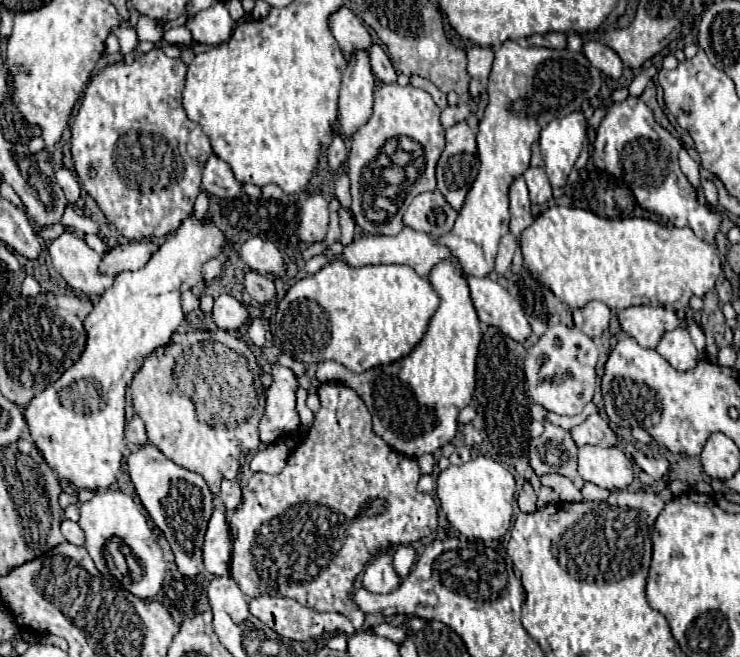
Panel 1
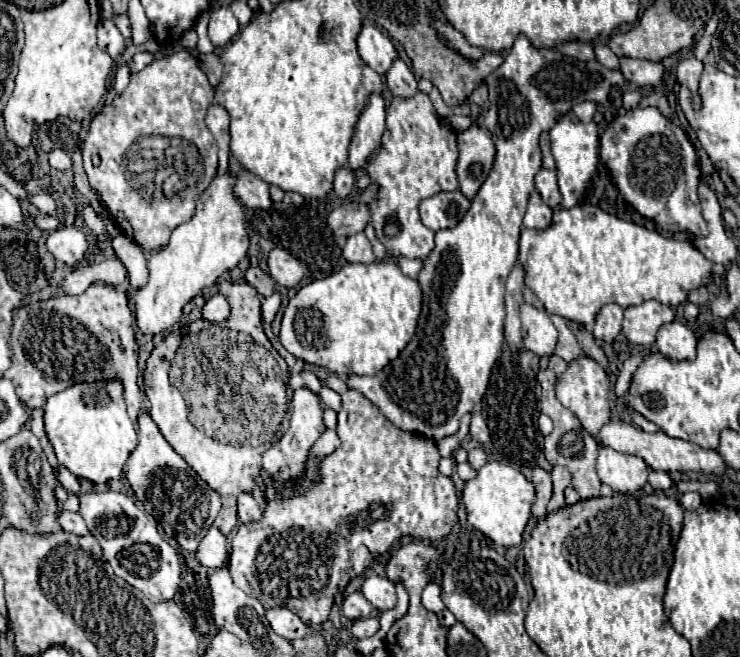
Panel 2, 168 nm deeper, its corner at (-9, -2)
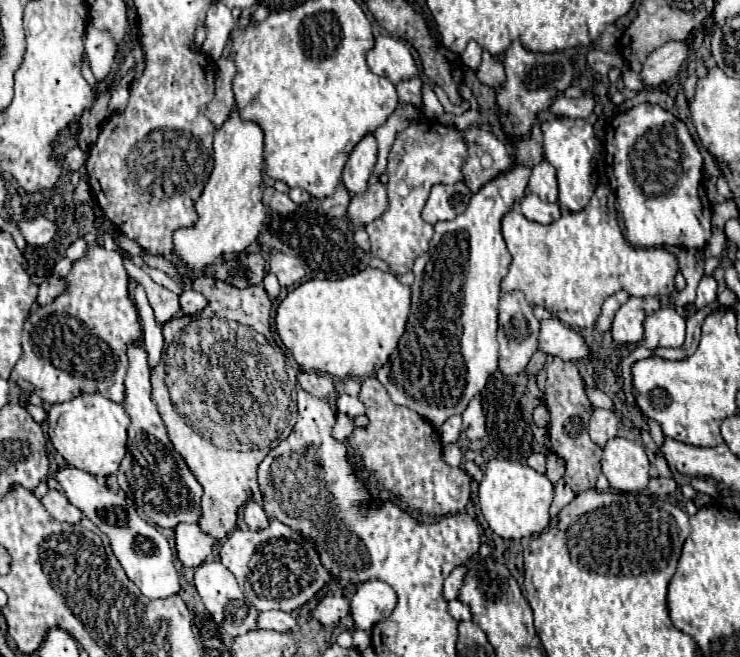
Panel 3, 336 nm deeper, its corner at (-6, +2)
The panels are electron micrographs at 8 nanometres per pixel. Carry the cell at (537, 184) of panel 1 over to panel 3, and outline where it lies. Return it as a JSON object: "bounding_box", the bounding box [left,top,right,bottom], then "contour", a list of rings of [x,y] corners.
{"bounding_box":[529,160,557,202],"contour":[[[543,160],[541,164],[533,166],[531,178],[529,178],[529,188],[533,194],[537,194],[545,202],[557,202],[557,178],[555,178],[555,168]]]}

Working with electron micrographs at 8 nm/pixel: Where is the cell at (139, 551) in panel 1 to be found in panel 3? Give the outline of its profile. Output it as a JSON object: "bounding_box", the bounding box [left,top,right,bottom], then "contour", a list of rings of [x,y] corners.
{"bounding_box":[57,466,179,598],"contour":[[[73,466],[59,470],[57,482],[65,490],[69,502],[77,506],[101,532],[105,532],[105,536],[109,536],[113,554],[117,556],[125,574],[147,598],[167,598],[179,592],[179,574],[173,566],[173,550],[167,538],[157,528],[149,526],[137,514],[137,510],[135,514],[127,512],[127,502],[123,496],[119,498],[119,494],[113,494],[107,486],[99,486],[91,474]]]}

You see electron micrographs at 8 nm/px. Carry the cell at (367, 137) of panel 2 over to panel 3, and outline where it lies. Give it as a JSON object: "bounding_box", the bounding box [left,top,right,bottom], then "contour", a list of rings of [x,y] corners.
{"bounding_box":[343,134,377,194],"contour":[[[365,134],[361,142],[353,148],[345,168],[343,168],[343,184],[351,194],[361,194],[367,190],[367,180],[377,162],[377,142],[373,134]]]}

